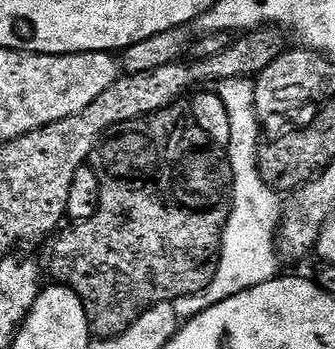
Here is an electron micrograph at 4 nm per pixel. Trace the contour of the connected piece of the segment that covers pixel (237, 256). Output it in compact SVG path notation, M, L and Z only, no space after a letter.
M227 78L218 83L217 92L225 109L229 112L229 144L225 148L227 161L231 163L231 214L223 229L223 247L219 250L219 267L209 284L201 292L193 296L181 296L173 303L180 320L186 320L205 312L205 308L213 308L213 304L221 304L221 300L229 300L229 296L237 296L257 284L265 284L273 280L280 273L281 259L277 249L277 231L279 229L279 216L281 213L281 198L276 191L265 184L259 171L259 122L261 115L255 110L255 84L249 78Z

